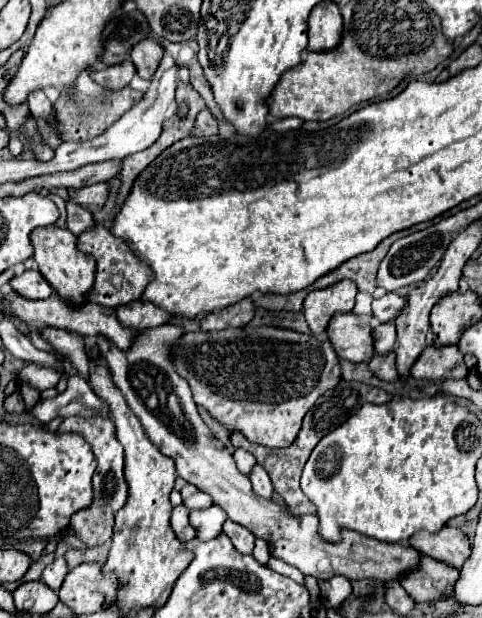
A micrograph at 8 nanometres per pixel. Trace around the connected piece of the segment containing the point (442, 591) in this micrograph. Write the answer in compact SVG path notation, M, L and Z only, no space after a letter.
M420 554L418 568L402 576L400 584L416 602L434 602L440 598L450 598L456 580L458 570L454 566Z

